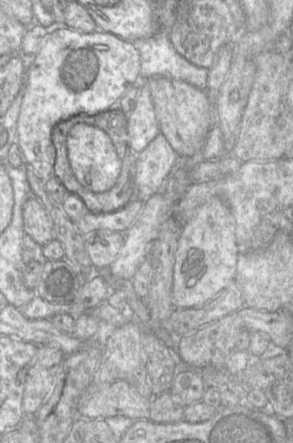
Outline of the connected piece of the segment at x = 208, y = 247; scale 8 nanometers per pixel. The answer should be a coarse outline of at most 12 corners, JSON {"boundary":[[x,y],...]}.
{"boundary":[[218,196],[182,226],[172,303],[200,307],[235,281],[236,222]]}

